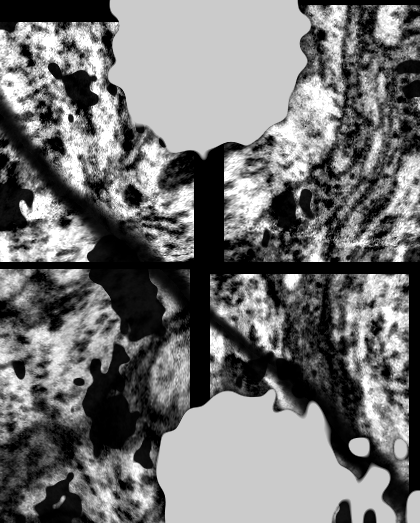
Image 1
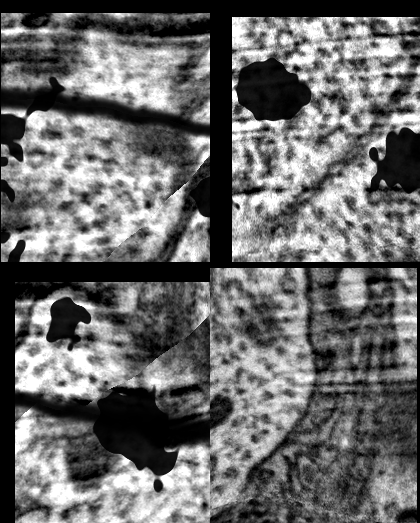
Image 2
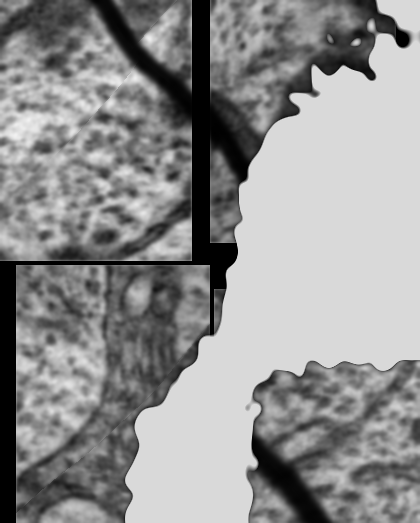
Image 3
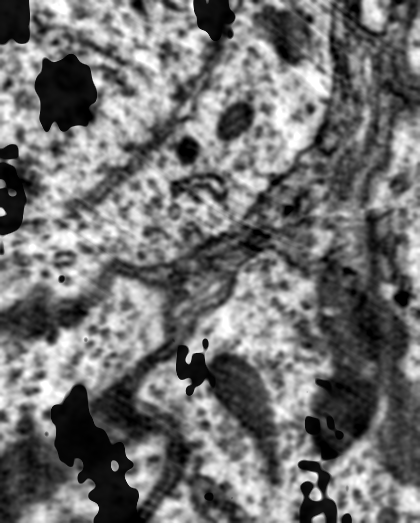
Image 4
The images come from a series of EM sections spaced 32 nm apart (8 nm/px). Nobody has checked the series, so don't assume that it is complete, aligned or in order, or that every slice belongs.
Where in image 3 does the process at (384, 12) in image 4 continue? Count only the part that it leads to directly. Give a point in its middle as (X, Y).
(137, 300)

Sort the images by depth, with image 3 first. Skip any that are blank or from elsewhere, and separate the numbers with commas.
3, 2, 1, 4

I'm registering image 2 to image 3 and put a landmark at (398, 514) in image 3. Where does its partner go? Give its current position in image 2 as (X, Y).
(410, 239)

